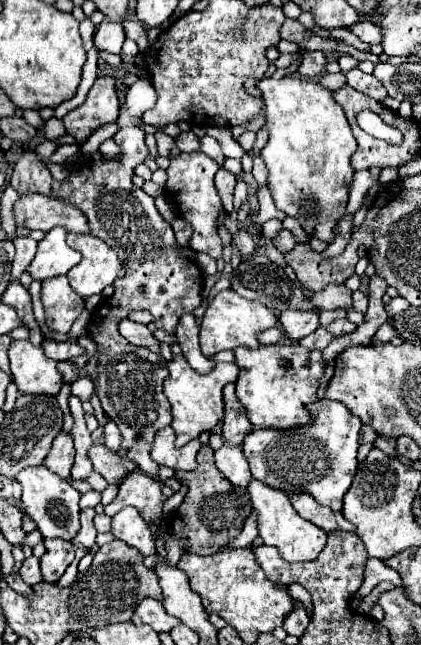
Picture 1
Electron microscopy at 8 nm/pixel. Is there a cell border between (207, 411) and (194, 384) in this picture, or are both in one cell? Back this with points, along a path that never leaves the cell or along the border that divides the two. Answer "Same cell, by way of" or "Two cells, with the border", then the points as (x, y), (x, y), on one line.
Same cell, by way of (200, 396)

